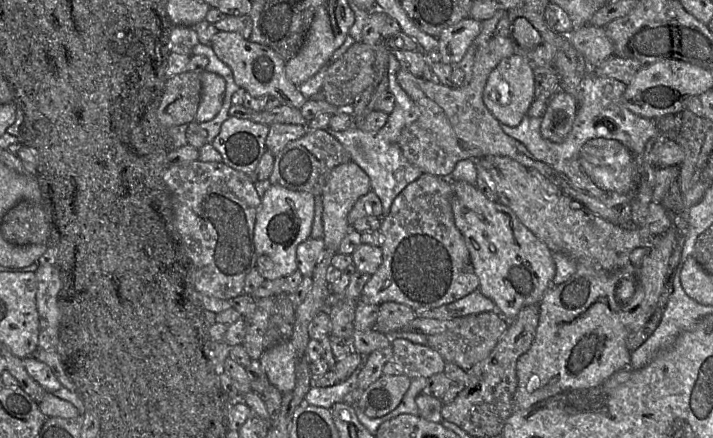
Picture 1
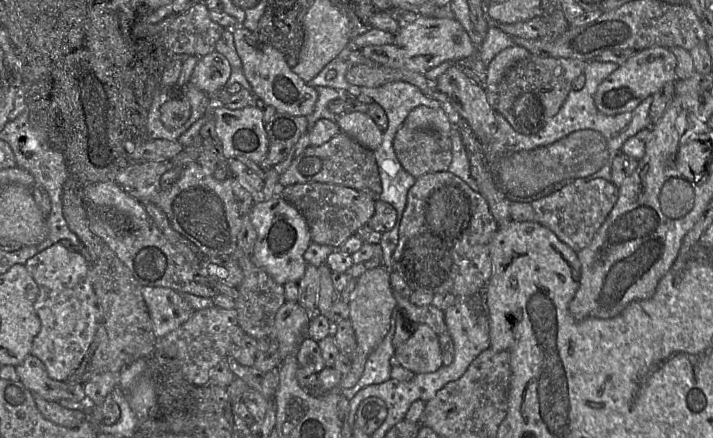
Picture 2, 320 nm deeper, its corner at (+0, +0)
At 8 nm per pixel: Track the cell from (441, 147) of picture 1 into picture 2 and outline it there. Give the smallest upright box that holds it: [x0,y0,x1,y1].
[393,124,452,179]

